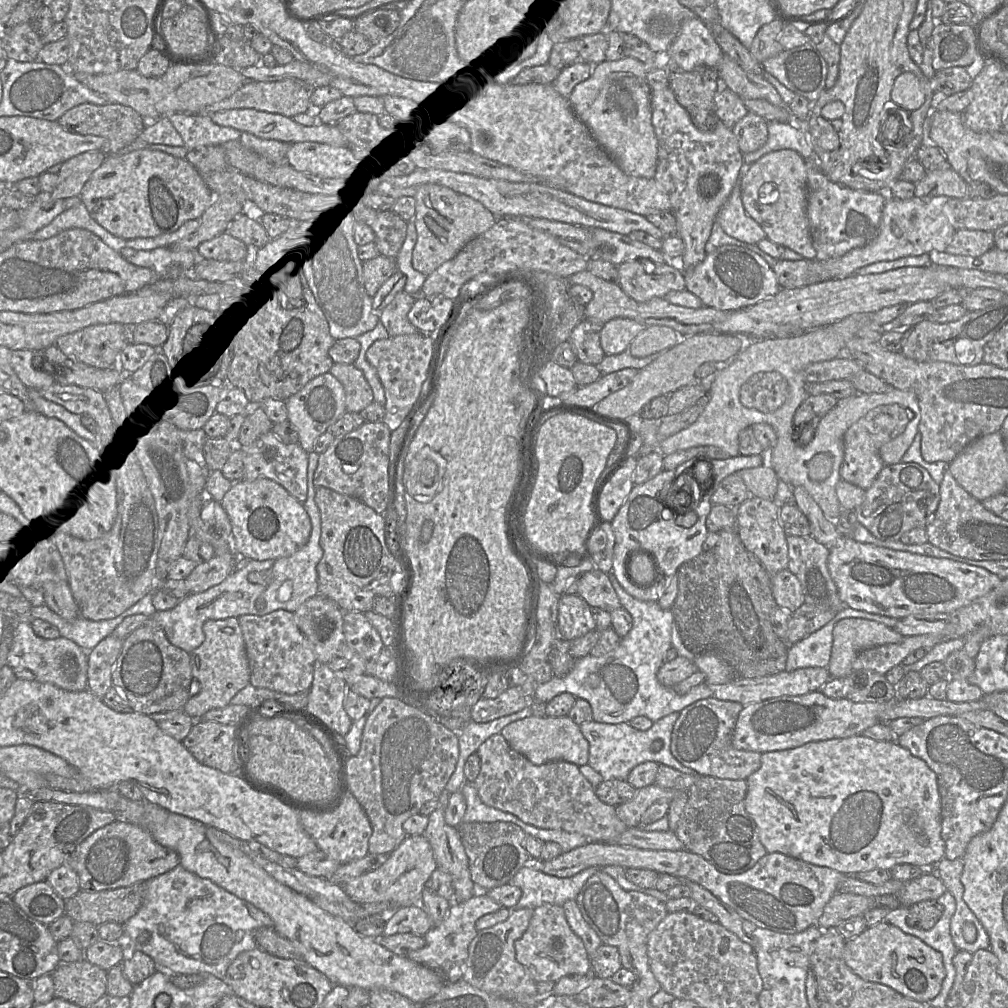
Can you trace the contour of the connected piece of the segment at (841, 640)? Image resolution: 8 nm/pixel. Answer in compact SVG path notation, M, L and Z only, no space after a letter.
M845 618L839 621L833 630L833 646L828 671L831 678L846 678L854 670L852 664L858 654L868 648L884 644L898 643L903 635L884 624L864 618Z

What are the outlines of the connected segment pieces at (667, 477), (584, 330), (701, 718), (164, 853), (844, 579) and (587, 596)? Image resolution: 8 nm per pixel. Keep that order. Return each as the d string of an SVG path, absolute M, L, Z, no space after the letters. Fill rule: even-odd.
M740 454L730 456L727 459L713 459L709 461L710 469L714 470L715 483L710 490L706 485L700 485L700 490L699 487L694 487L694 498L692 496L690 509L696 512L697 521L692 527L683 528L678 526L675 523L677 513L665 506L664 499L666 494L670 490L673 480L679 477L675 475L675 471L665 469L643 484L634 485L616 516L611 521L612 530L615 535L612 572L623 589L634 598L642 601L658 602L667 588L670 578L678 572L679 567L703 552L703 543L709 532L706 527L706 519L713 506L711 496L717 486L725 477L733 473L765 464L767 456L766 454ZM634 550L647 550L648 552L645 553L650 559L652 557L656 557L657 559L660 574L656 576L653 585L650 587L638 587L628 578L628 572L625 568L625 558L628 552L633 552Z
M583 319L570 333L568 341L573 345L577 360L598 365L605 353L600 344L600 332L604 323Z
M714 697L698 700L687 706L676 720L671 734L671 753L684 766L693 769L699 776L720 779L746 780L761 766L761 753L738 750L732 745L733 732L743 705L733 701L722 701Z
M115 820L97 829L71 853L64 865L74 870L82 891L98 892L147 882L180 865L174 850L160 845L138 825Z
M844 535L829 550L828 569L843 604L896 619L916 614L951 614L1002 581L982 567L861 543Z
M599 569L587 571L578 578L577 594L590 607L599 607L606 611L613 611L621 607L620 600L608 578L608 574Z

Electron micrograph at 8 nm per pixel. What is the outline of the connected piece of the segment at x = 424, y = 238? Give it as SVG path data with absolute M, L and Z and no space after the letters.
M423 184L414 191L416 202L413 222L417 242L413 249L412 265L426 276L444 262L452 259L469 241L483 234L496 222L496 217L480 202L439 184Z

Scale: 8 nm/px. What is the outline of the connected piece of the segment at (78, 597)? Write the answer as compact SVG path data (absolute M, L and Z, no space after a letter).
M115 421L109 461L115 471L117 484L117 517L111 530L104 536L89 541L56 533L56 545L64 562L73 598L79 608L79 616L92 621L116 618L155 590L155 572L160 545L158 515L153 495L131 444L122 433L117 434Z

